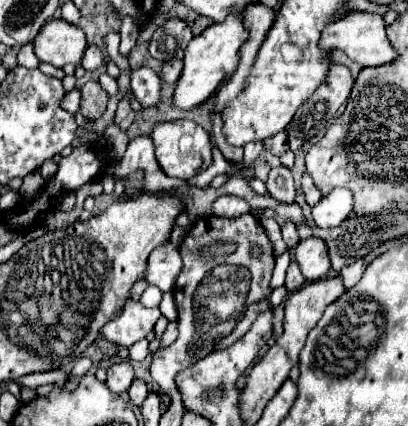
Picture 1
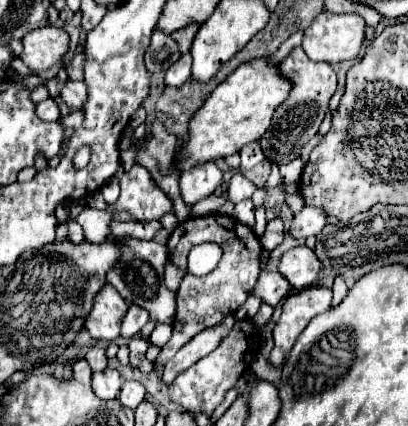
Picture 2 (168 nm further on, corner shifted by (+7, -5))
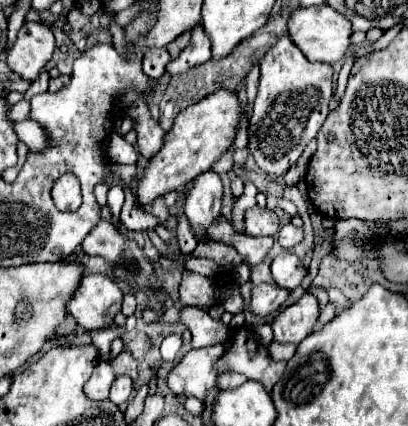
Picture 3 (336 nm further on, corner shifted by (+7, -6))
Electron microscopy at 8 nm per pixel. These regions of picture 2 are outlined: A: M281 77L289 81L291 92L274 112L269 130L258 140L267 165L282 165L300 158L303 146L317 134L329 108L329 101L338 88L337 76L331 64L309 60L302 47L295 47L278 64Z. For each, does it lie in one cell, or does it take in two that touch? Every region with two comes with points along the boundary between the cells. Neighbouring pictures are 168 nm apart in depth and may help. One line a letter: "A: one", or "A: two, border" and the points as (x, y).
A: one

